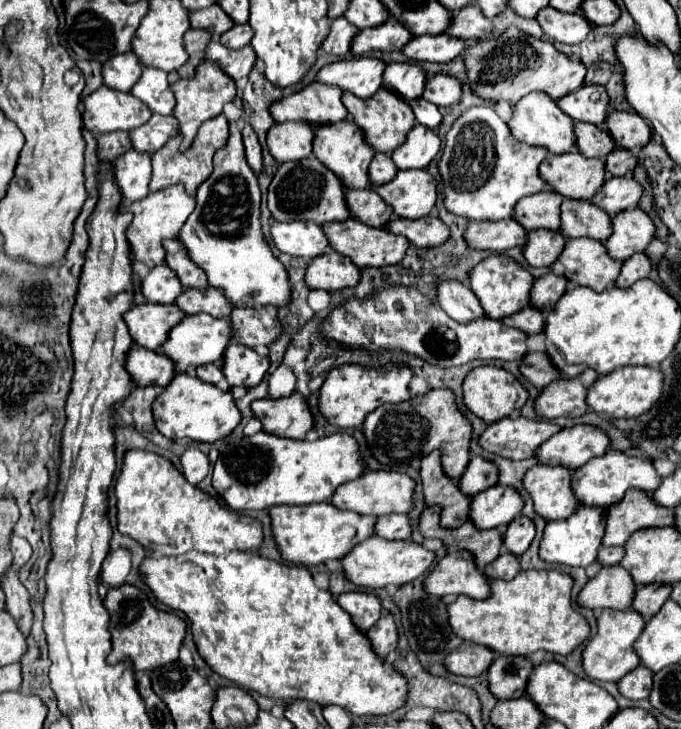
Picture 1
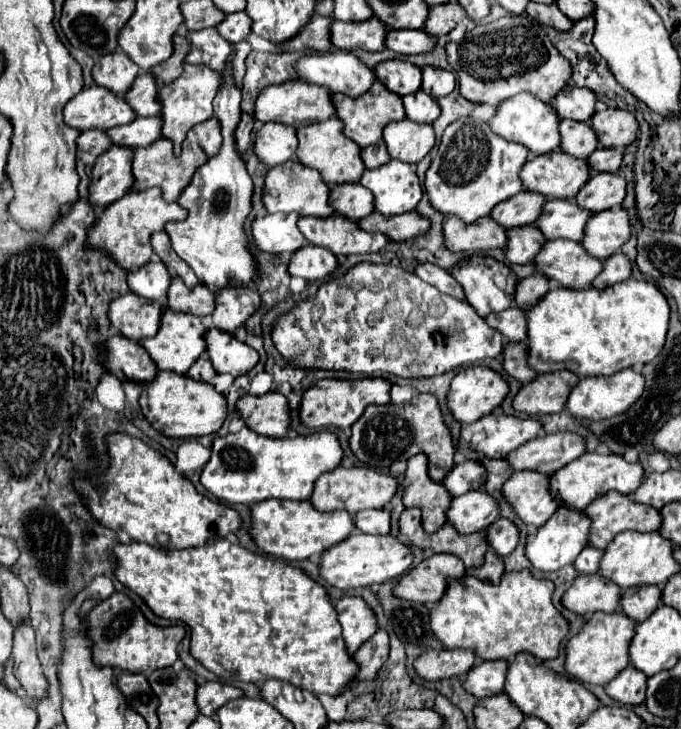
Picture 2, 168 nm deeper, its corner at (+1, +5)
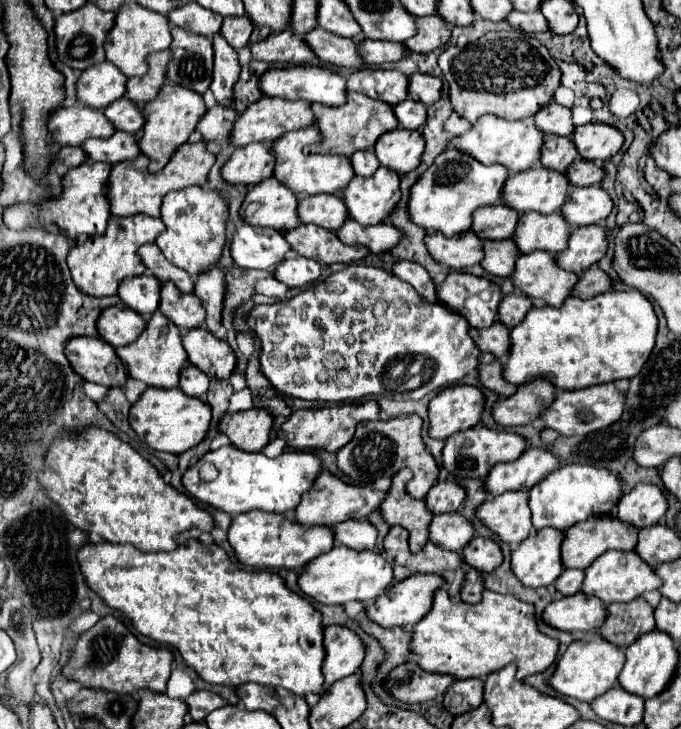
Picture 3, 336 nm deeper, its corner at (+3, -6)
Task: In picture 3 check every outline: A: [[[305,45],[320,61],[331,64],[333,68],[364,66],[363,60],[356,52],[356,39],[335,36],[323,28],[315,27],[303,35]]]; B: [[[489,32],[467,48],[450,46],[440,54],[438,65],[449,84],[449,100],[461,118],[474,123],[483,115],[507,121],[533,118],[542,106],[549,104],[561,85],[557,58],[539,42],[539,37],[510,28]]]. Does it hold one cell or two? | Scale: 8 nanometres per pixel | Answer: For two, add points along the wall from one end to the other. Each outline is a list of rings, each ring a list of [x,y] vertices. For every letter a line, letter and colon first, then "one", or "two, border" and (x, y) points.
A: one
B: one

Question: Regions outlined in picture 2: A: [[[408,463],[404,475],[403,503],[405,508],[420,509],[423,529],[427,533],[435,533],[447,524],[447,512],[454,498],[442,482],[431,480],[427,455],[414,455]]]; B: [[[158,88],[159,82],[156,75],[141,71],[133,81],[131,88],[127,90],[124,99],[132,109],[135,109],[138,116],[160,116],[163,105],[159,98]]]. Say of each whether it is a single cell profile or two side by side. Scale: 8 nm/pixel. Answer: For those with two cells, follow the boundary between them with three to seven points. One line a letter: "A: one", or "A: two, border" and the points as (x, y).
A: one
B: one

